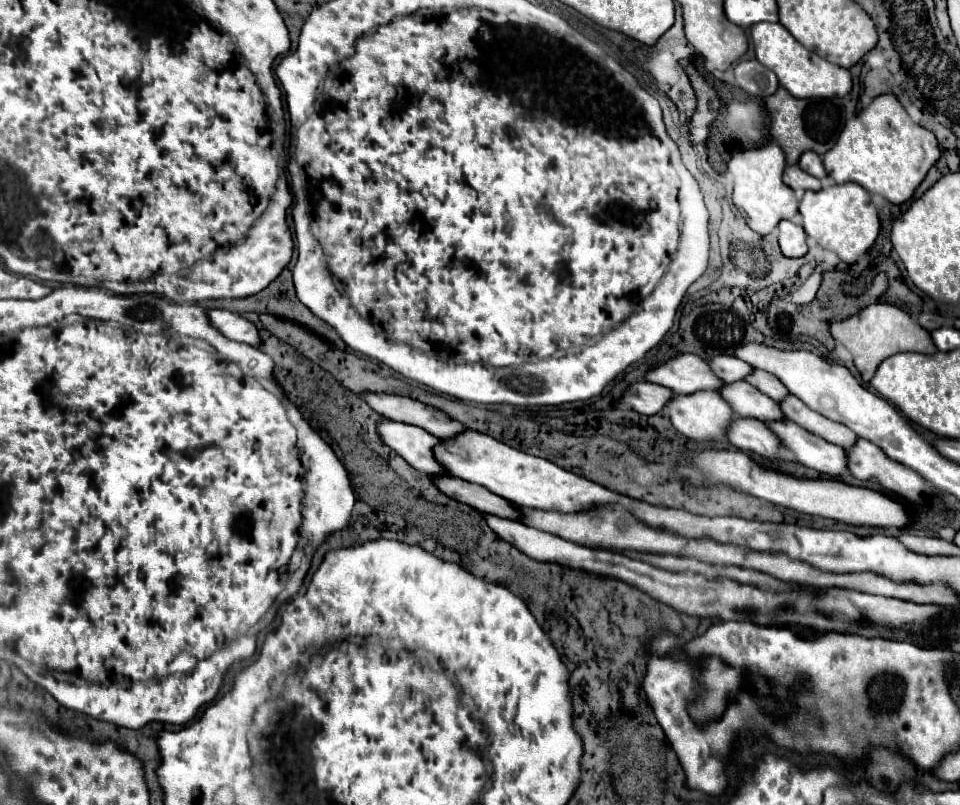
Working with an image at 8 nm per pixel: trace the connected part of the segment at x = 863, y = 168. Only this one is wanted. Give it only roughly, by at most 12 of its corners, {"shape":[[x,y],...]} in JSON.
{"shape":[[894,95],[846,123],[826,173],[900,205],[940,149]]}

